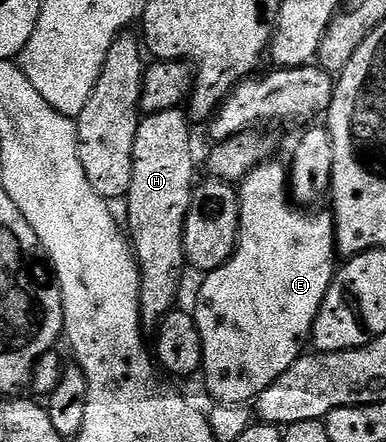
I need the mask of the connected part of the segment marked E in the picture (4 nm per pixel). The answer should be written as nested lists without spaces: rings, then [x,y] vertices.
[[[271,162],[259,164],[257,168],[252,169],[244,177],[238,191],[240,193],[240,236],[236,239],[236,251],[221,268],[207,273],[201,279],[204,281],[201,282],[200,293],[196,296],[194,315],[198,326],[198,334],[202,334],[202,350],[204,351],[202,377],[204,376],[204,384],[208,387],[209,394],[213,396],[213,401],[216,404],[247,405],[249,402],[255,401],[256,397],[262,394],[262,390],[266,390],[266,386],[270,386],[279,376],[286,374],[286,370],[290,370],[290,366],[294,361],[299,360],[305,351],[304,343],[306,345],[309,343],[314,318],[326,298],[326,290],[332,284],[332,277],[336,274],[338,253],[336,250],[335,219],[327,211],[301,210],[290,203],[288,168],[285,165],[271,164]]]

